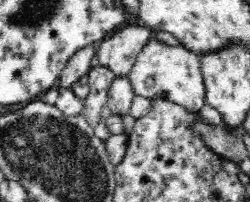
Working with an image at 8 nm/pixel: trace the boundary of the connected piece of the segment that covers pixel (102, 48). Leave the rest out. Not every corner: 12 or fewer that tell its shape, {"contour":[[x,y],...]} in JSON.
{"contour":[[138,24],[97,44],[95,63],[127,77],[153,31]]}

